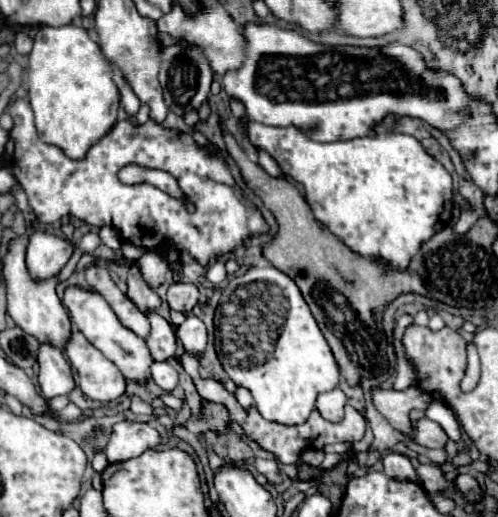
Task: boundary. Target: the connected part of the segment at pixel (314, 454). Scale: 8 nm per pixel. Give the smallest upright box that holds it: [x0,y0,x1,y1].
[301,448,324,468]

